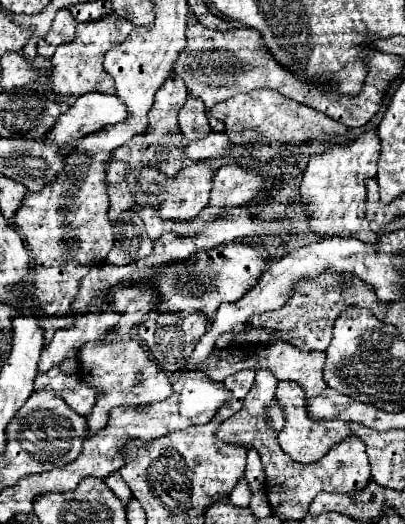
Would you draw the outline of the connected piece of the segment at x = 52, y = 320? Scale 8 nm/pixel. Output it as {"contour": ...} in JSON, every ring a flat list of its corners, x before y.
{"contour":[[60,315,56,317,40,317,40,325,44,329,45,344,52,340,52,335,58,331,58,329,68,329,76,319,62,319]]}

